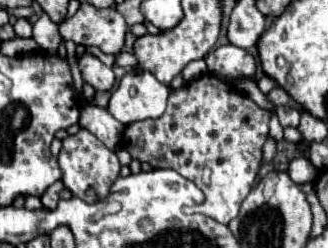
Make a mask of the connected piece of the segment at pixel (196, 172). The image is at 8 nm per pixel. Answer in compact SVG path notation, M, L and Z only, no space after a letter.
M204 74L194 82L186 82L180 90L170 92L166 112L160 118L128 124L122 146L130 150L132 158L148 162L152 168L170 168L186 180L192 180L206 196L206 200L198 206L200 214L206 214L220 224L228 224L232 218L236 218L240 212L240 202L244 202L248 190L252 190L256 182L256 174L262 166L262 146L268 138L268 122L270 114L258 108L238 88L212 74Z

